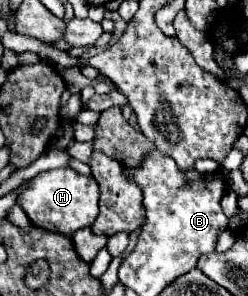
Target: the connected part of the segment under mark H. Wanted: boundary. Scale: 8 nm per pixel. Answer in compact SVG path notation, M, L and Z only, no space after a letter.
M60 167L42 171L32 181L28 181L28 187L18 193L16 203L24 209L24 213L36 227L70 237L74 231L90 227L94 223L94 219L98 217L98 197L98 183L92 177L84 177L70 167Z

